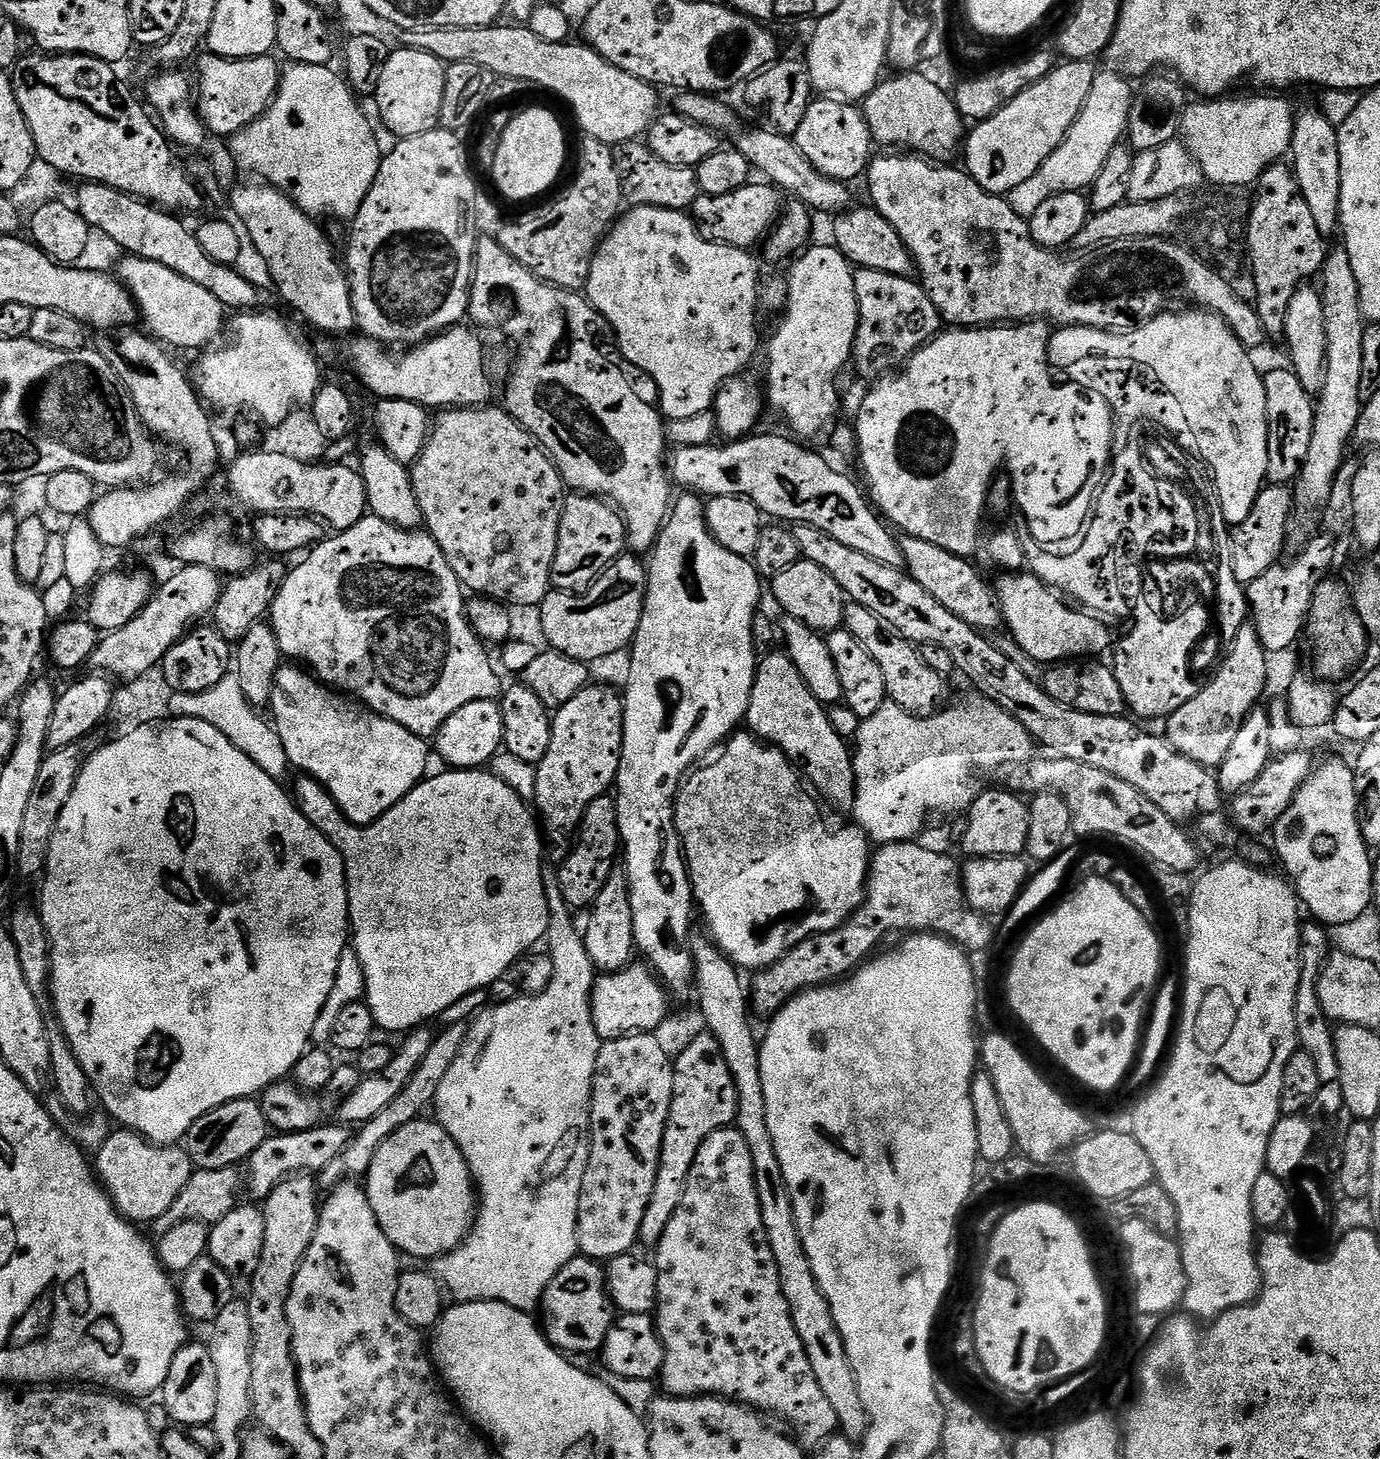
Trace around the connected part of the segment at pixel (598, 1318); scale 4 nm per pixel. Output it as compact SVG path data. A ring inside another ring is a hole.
M577 1255L576 1259L562 1266L550 1286L546 1286L538 1305L538 1316L545 1338L561 1353L599 1353L614 1323L614 1307L605 1284L605 1269L597 1261Z

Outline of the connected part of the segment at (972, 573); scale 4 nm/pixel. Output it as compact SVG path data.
M901 535L899 542L908 575L941 606L946 606L954 618L962 618L962 622L985 634L992 634L996 627L1001 627L1000 604L993 585L984 581L983 574L972 565L971 559L955 556L950 550L942 550L942 546L934 546L934 542L922 542L913 536Z

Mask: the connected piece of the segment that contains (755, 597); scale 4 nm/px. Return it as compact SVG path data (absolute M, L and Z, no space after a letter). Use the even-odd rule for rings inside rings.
M680 494L675 497L668 513L667 521L660 529L660 536L650 549L650 557L646 567L648 569L648 589L646 590L646 602L642 610L642 618L638 622L636 636L630 645L632 657L628 660L628 685L622 688L624 702L624 737L622 738L622 754L620 765L614 785L614 799L618 810L618 830L620 831L620 843L622 845L623 871L628 877L628 894L630 896L630 910L634 916L634 938L636 939L636 952L644 955L648 968L655 973L664 988L684 988L693 983L694 961L691 951L687 947L679 948L668 937L668 924L684 924L694 916L694 897L692 895L692 882L688 874L688 865L684 859L684 853L680 847L680 836L676 833L676 807L674 801L679 792L681 781L693 771L694 766L709 755L708 751L719 749L745 723L750 704L750 690L754 688L756 677L756 665L758 653L752 641L752 619L758 615L756 608L760 604L760 584L762 578L756 572L756 566L746 556L739 556L726 546L722 546L710 534L708 523L704 517L705 501L696 494Z

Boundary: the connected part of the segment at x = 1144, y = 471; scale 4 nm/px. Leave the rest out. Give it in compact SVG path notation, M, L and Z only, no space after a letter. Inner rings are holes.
M1141 455L1136 458L1136 516L1140 516L1140 524L1144 524L1140 532L1152 532L1152 536L1148 536L1148 544L1136 544L1136 540L1132 540L1132 544L1104 544L1104 499L1097 495L1094 500L1094 517L1089 519L1086 531L1073 552L1055 556L1052 550L1036 550L1040 552L1025 551L1022 556L1031 575L1057 593L1065 597L1073 596L1068 598L1077 605L1105 617L1133 620L1128 637L1121 644L1119 641L1115 645L1114 671L1118 686L1122 686L1127 711L1133 717L1141 716L1136 717L1141 721L1163 721L1200 693L1201 685L1195 684L1188 673L1188 659L1196 643L1203 638L1204 632L1211 630L1215 620L1220 620L1220 632L1224 640L1230 642L1250 616L1245 589L1234 578L1230 526L1222 518L1220 499L1211 492L1188 487L1192 486L1185 486L1179 479L1159 476L1152 469L1151 462Z

